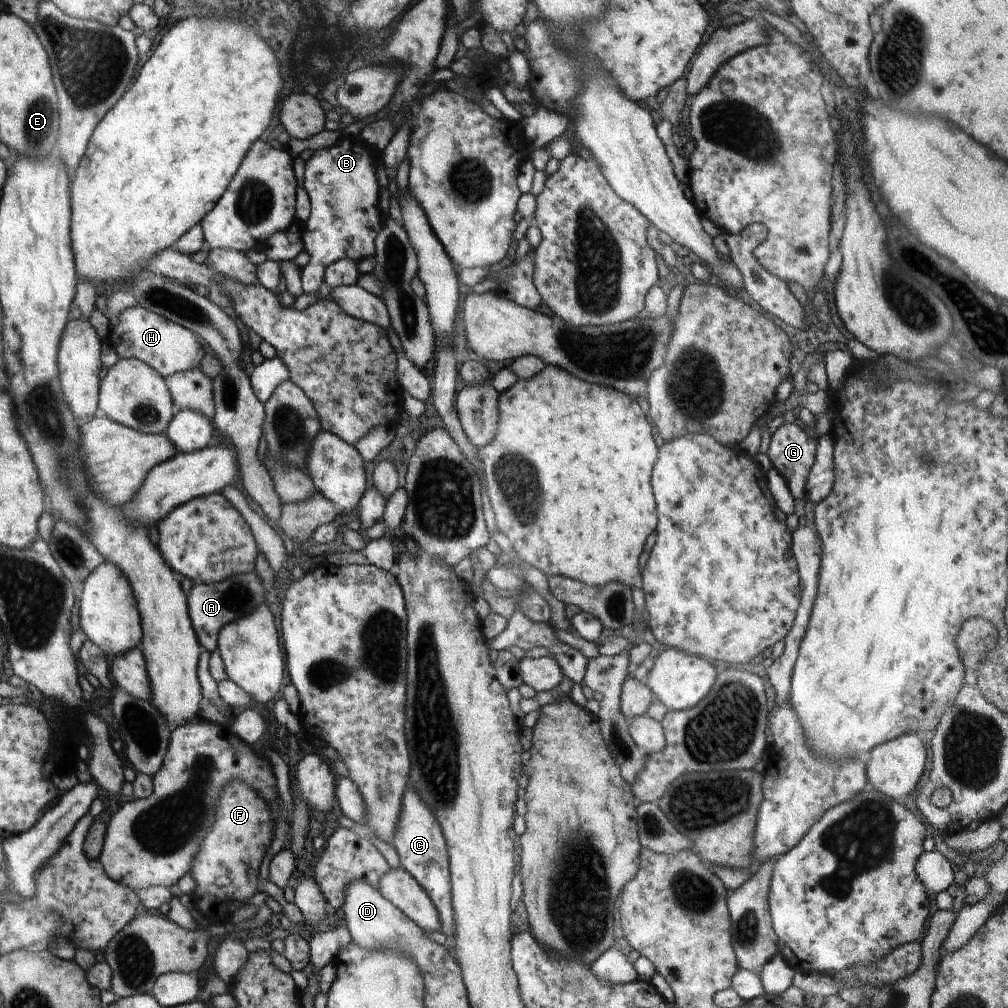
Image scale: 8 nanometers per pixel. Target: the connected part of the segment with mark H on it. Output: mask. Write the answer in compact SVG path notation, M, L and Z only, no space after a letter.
M139 306L128 307L119 313L118 324L110 328L107 341L120 359L143 361L163 379L187 370L197 370L205 356L194 332Z

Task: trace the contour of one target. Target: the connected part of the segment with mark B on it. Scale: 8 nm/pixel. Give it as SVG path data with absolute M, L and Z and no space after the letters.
M342 136L334 146L312 152L311 157L306 161L304 189L310 197L312 210L308 220L301 225L303 251L310 255L308 264L301 270L301 286L304 293L314 293L322 289L326 268L330 264L343 259L358 263L375 254L375 239L381 232L384 218L379 208L381 192L377 168L379 157L362 138L354 140Z

